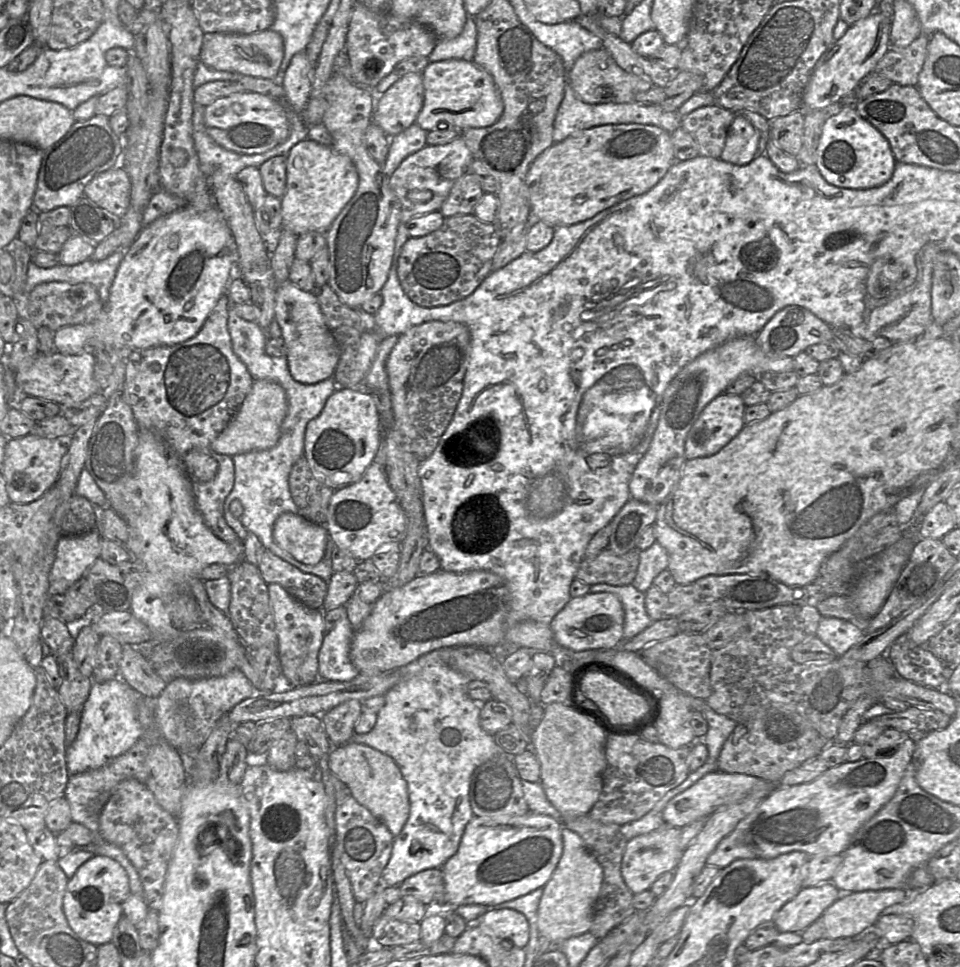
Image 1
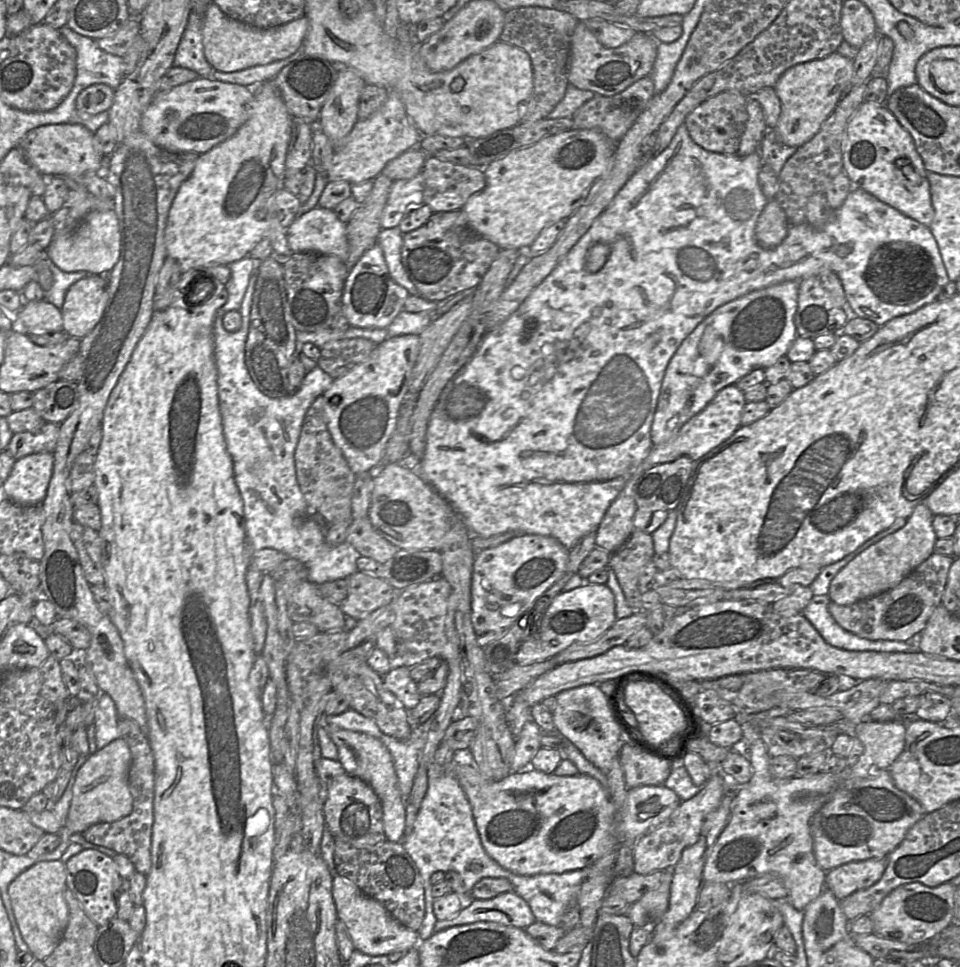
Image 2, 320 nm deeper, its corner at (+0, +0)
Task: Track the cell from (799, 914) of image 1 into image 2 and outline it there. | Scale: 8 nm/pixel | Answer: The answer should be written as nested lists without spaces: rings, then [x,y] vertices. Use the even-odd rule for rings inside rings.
[[[870,858],[840,865],[827,871],[825,889],[830,890],[841,901],[850,894],[875,884],[886,866],[887,858]]]

